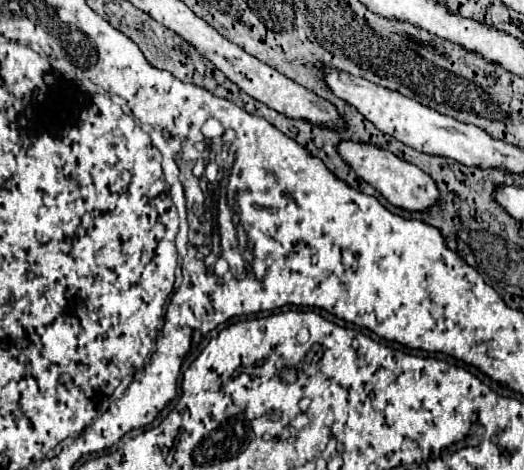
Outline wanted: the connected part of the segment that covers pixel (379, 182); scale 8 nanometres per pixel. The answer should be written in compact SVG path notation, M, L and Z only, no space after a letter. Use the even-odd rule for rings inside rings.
M339 141L337 153L341 155L341 159L347 165L351 165L351 169L361 179L365 179L371 187L375 187L395 207L403 207L407 211L425 211L439 197L439 191L437 191L435 183L431 183L431 177L425 171L421 171L413 163L407 163L407 161L399 159L391 151L385 151L377 145L361 143L361 141Z

